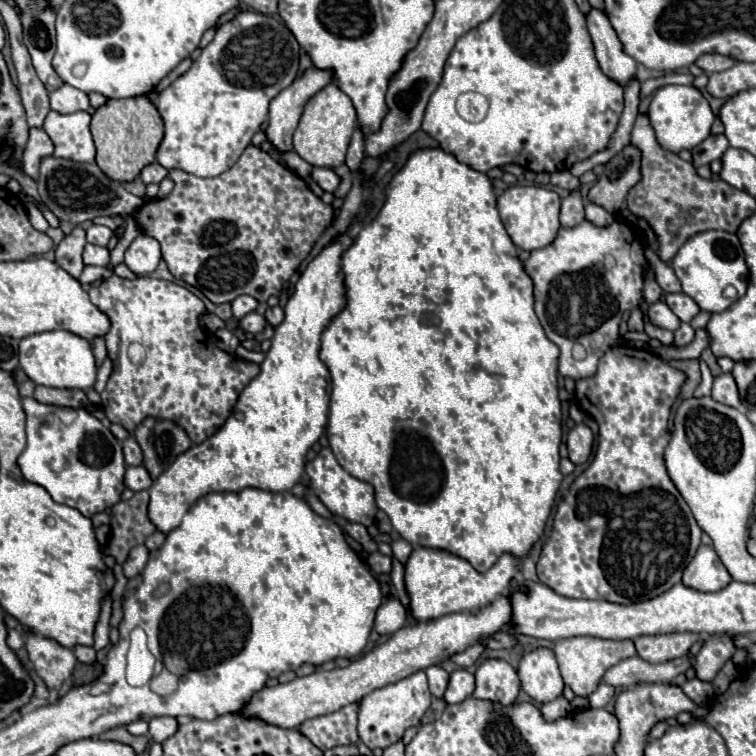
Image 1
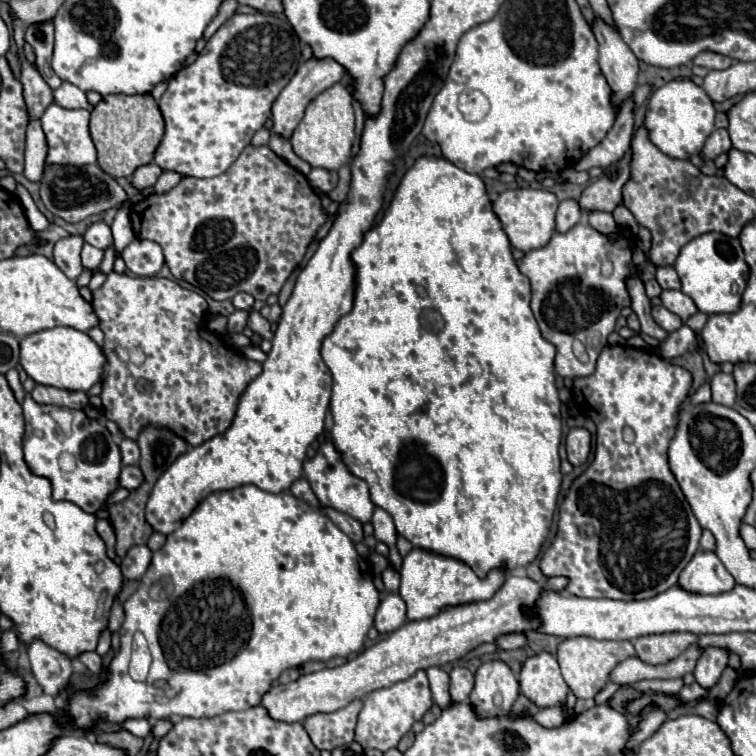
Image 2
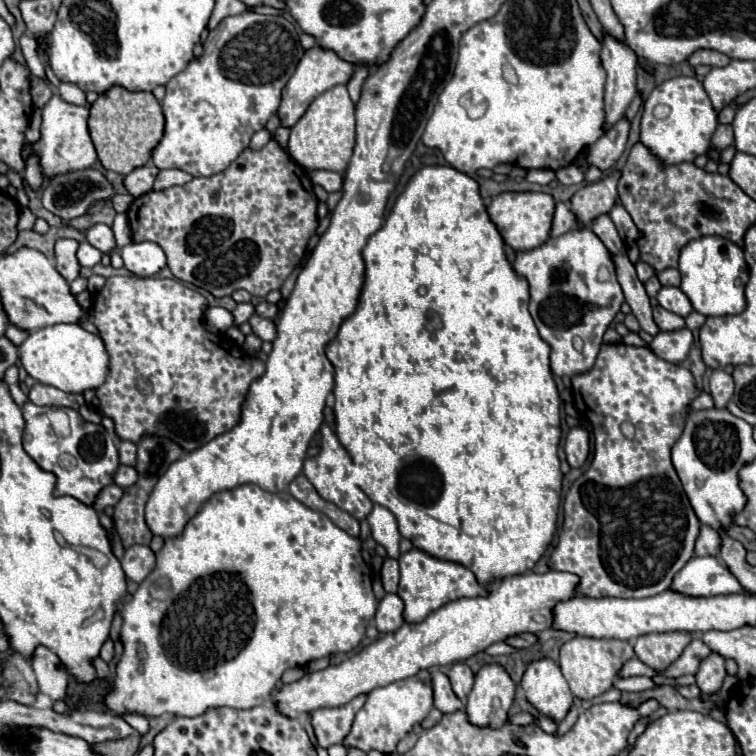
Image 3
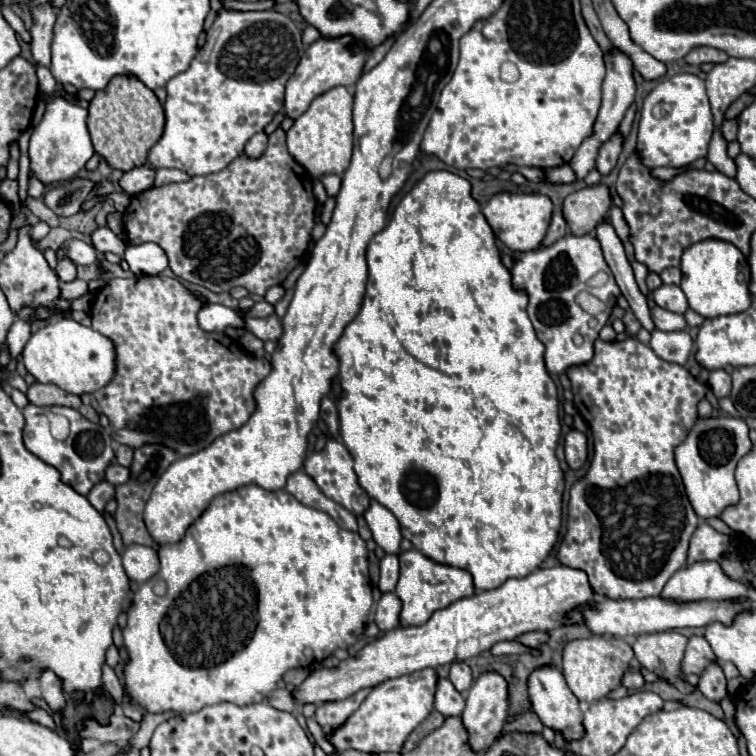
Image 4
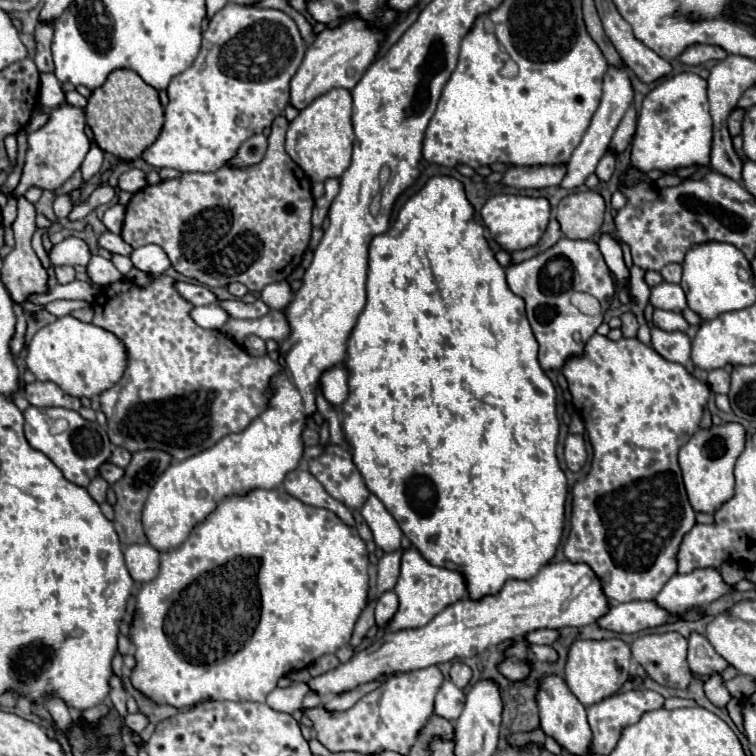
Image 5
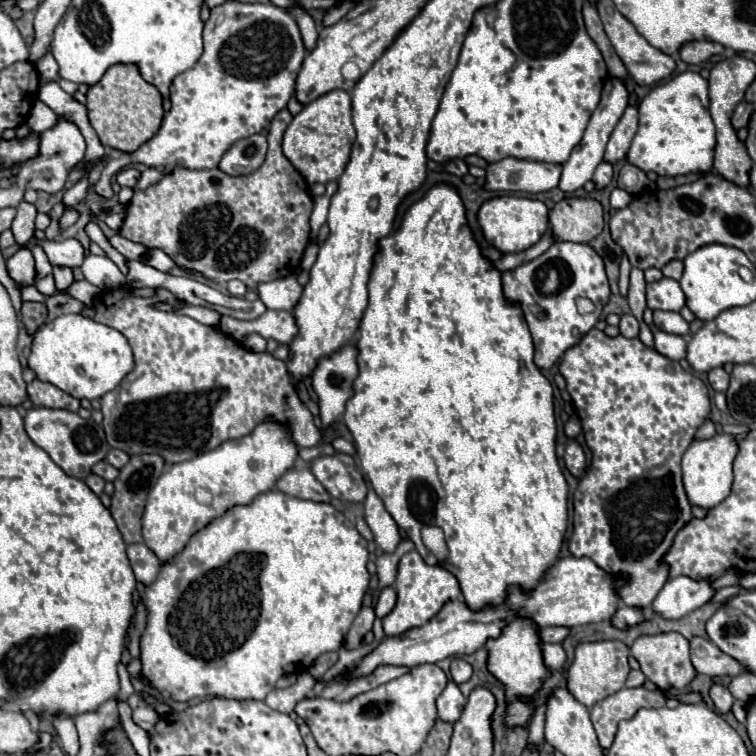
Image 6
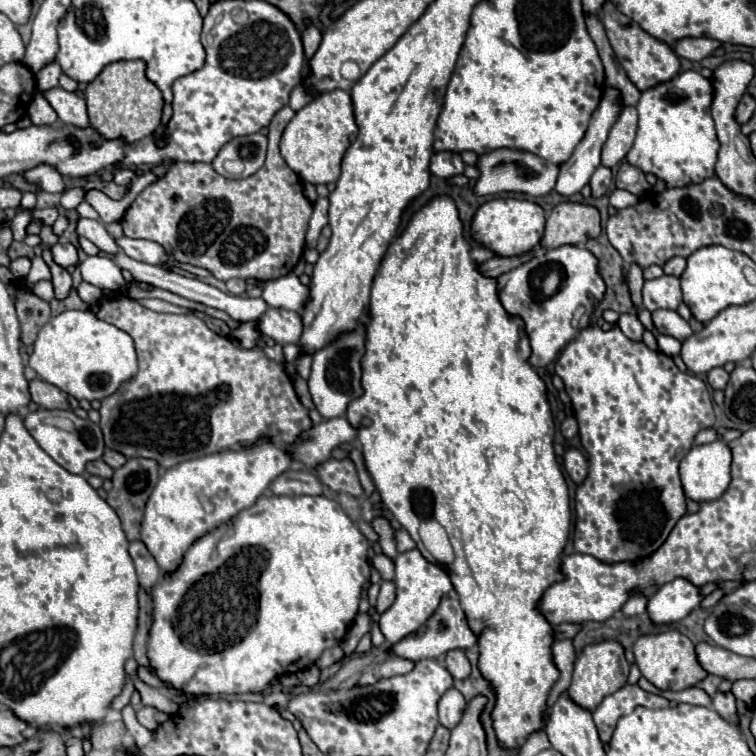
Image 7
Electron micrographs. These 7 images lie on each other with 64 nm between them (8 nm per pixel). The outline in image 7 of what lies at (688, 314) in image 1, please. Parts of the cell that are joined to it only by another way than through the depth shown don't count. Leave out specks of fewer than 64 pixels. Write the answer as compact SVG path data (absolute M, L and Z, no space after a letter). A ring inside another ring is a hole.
M662 276L654 280L646 280L642 288L644 296L644 308L650 312L668 308L676 310L682 304L682 290L680 290L680 280L676 276Z

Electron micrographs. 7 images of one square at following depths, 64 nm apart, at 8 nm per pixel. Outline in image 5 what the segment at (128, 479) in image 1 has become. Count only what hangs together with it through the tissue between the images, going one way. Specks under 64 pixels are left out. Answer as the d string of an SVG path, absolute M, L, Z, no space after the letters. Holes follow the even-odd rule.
M106 462L106 464L100 466L100 476L108 484L114 484L114 482L118 482L124 476L124 470L122 468L116 468L116 464L112 464L112 462Z

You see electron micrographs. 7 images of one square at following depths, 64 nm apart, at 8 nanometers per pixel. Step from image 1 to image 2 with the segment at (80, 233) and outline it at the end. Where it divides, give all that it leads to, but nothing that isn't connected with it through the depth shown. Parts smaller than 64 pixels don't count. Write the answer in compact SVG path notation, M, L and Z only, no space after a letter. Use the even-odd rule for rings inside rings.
M72 234L68 238L62 238L54 246L54 264L70 278L76 280L82 272L82 262L80 262L80 252L84 246L84 238L80 234Z

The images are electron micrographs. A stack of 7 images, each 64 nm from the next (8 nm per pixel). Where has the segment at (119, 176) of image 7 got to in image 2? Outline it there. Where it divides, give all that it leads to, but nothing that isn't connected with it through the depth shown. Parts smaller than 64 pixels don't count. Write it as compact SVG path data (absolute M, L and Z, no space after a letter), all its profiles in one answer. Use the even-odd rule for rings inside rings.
M146 164L146 166L140 166L136 172L134 172L134 176L132 176L132 184L136 186L136 188L140 188L140 190L144 190L144 188L148 188L148 186L154 186L156 184L156 180L160 178L160 174L162 174L162 168L158 166L158 164Z

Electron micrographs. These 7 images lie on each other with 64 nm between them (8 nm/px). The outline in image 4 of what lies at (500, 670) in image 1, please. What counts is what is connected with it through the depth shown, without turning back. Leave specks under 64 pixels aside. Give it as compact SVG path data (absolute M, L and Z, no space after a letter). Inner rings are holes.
M482 672L480 678L472 684L466 696L466 708L462 712L462 722L470 734L470 746L474 750L488 748L496 736L500 736L502 726L508 716L508 682L498 672Z

